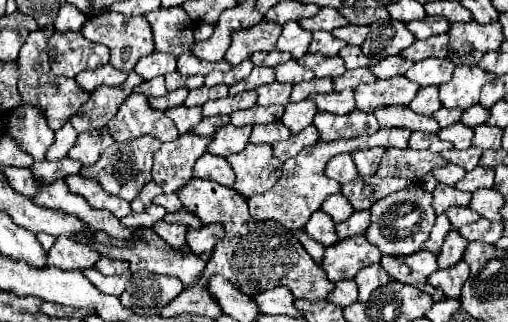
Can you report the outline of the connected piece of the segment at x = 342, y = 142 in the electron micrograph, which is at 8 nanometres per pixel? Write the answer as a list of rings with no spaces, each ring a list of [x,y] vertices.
[[[382,129],[382,131],[376,131],[374,135],[364,135],[364,137],[356,137],[356,139],[338,139],[338,141],[328,141],[328,143],[318,141],[316,145],[306,147],[296,157],[288,159],[282,165],[282,177],[278,179],[278,183],[268,193],[264,193],[264,197],[256,195],[256,197],[248,199],[248,211],[258,221],[260,219],[274,219],[274,221],[282,223],[286,229],[298,231],[306,225],[310,215],[320,209],[322,201],[328,195],[334,195],[336,191],[341,191],[341,185],[324,174],[324,167],[332,157],[342,155],[342,153],[354,153],[360,149],[372,149],[378,145],[406,149],[408,139],[410,139],[408,129]]]

